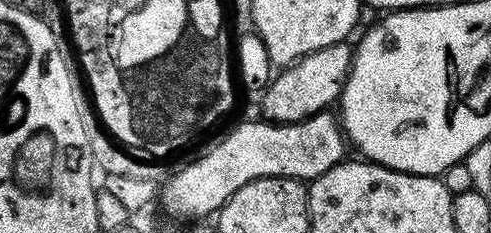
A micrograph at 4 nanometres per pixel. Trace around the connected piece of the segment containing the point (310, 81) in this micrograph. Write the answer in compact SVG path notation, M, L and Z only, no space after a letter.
M347 41L339 42L283 67L263 91L263 117L269 122L300 122L303 118L325 113L331 107L328 105L339 99L348 79L354 53L353 47L348 45Z

